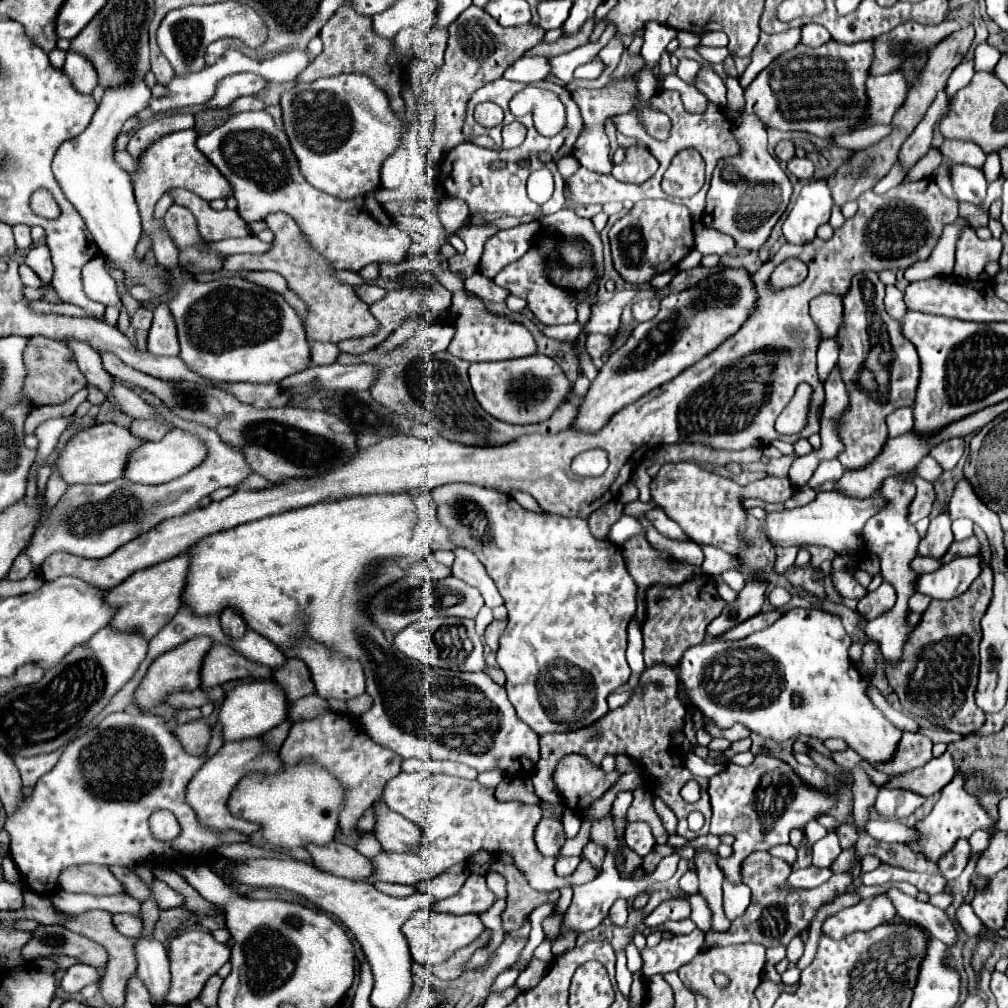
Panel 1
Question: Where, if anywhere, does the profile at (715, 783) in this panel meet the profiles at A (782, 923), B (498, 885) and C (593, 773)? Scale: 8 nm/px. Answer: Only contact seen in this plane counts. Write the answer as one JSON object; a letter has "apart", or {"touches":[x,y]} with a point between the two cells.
{"A":{"touches":[745,859]},"B":"apart","C":"apart"}

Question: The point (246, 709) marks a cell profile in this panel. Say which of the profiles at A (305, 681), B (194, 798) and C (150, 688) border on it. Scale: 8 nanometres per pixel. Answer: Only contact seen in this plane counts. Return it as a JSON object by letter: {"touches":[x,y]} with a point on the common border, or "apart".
{"A":{"touches":[283,689]},"B":{"touches":[244,738]},"C":"apart"}

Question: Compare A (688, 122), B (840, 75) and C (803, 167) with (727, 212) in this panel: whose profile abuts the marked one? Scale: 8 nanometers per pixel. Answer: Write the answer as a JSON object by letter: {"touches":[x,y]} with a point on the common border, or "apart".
{"A":{"touches":[731,155]},"B":{"touches":[752,114]},"C":{"touches":[787,171]}}

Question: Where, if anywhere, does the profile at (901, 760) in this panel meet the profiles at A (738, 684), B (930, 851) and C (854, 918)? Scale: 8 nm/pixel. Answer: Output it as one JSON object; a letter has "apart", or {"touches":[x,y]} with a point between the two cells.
{"A":{"touches":[894,753]},"B":"apart","C":"apart"}

